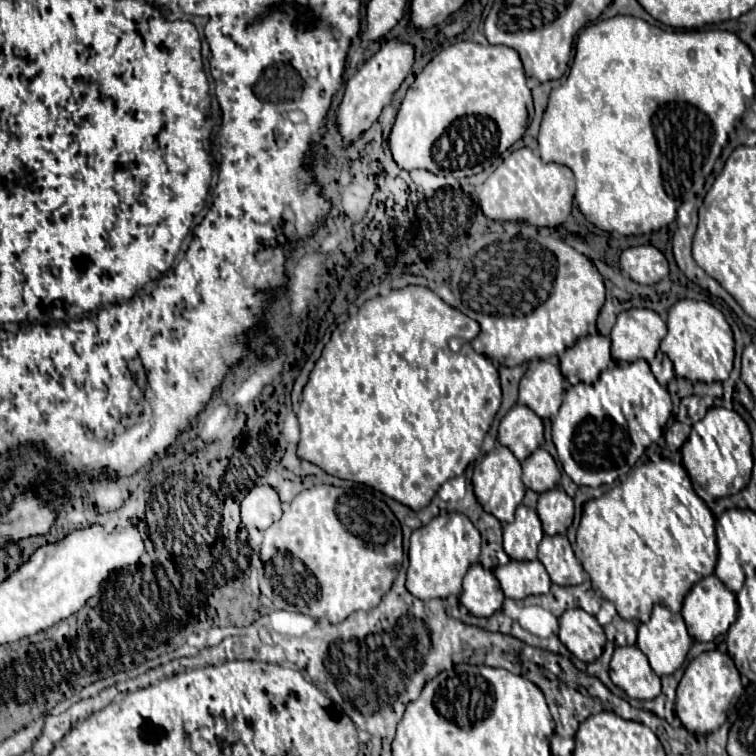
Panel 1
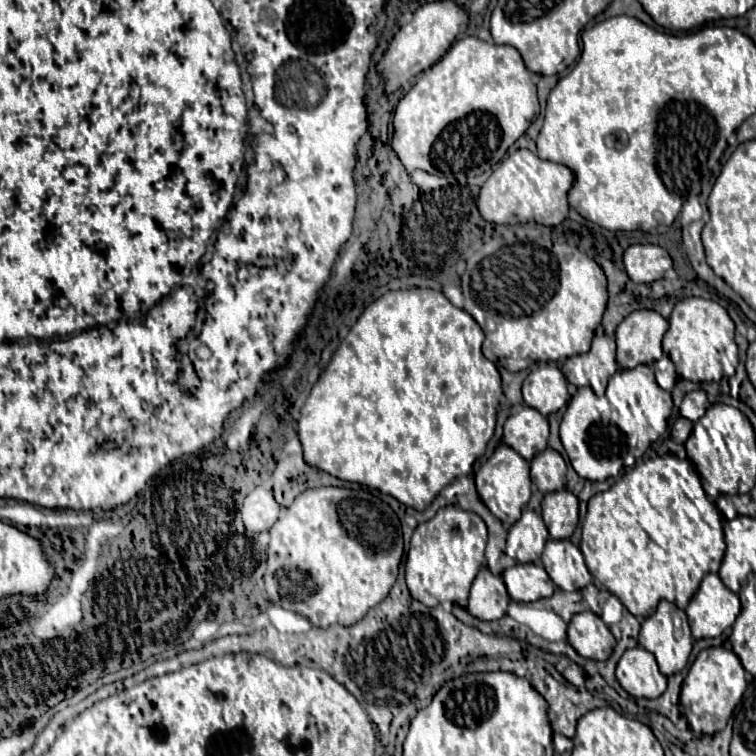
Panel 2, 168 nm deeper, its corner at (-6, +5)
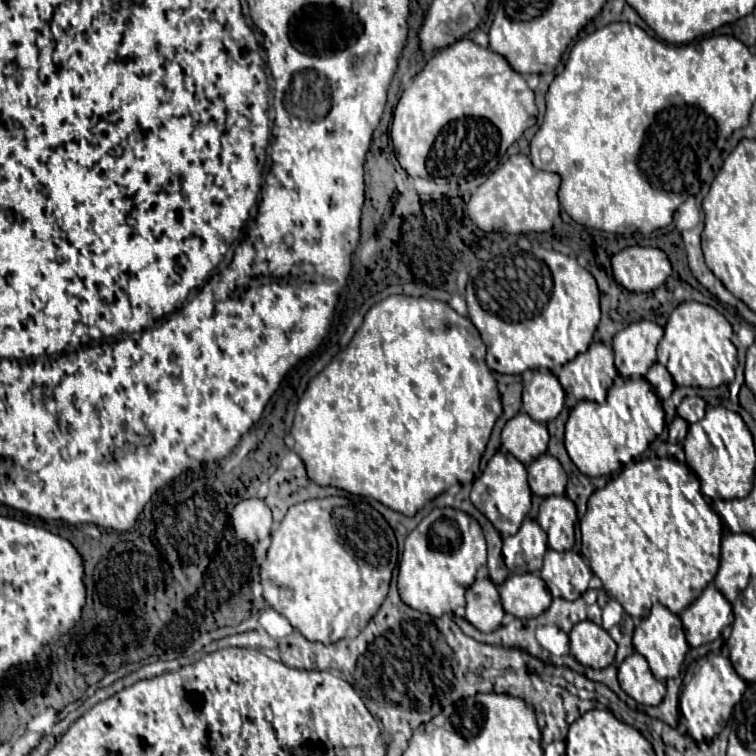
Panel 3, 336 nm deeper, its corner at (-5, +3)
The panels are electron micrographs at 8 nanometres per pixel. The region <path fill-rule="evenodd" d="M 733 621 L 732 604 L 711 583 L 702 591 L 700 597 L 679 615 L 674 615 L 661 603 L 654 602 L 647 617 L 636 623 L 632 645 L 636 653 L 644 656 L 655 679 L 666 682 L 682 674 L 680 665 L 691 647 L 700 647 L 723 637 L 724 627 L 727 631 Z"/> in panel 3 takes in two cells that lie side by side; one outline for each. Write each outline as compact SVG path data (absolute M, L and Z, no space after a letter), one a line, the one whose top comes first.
M713 583L709 584L705 591L702 591L696 601L686 609L683 609L679 617L685 631L686 641L689 647L693 648L700 647L706 643L709 644L715 639L723 637L722 631L724 631L724 627L726 627L727 631L734 621L732 604L716 589Z
M658 602L653 603L647 617L643 617L636 623L632 645L636 653L644 656L655 679L663 682L682 674L680 665L683 664L686 653L691 648L686 641L679 615L674 615Z

